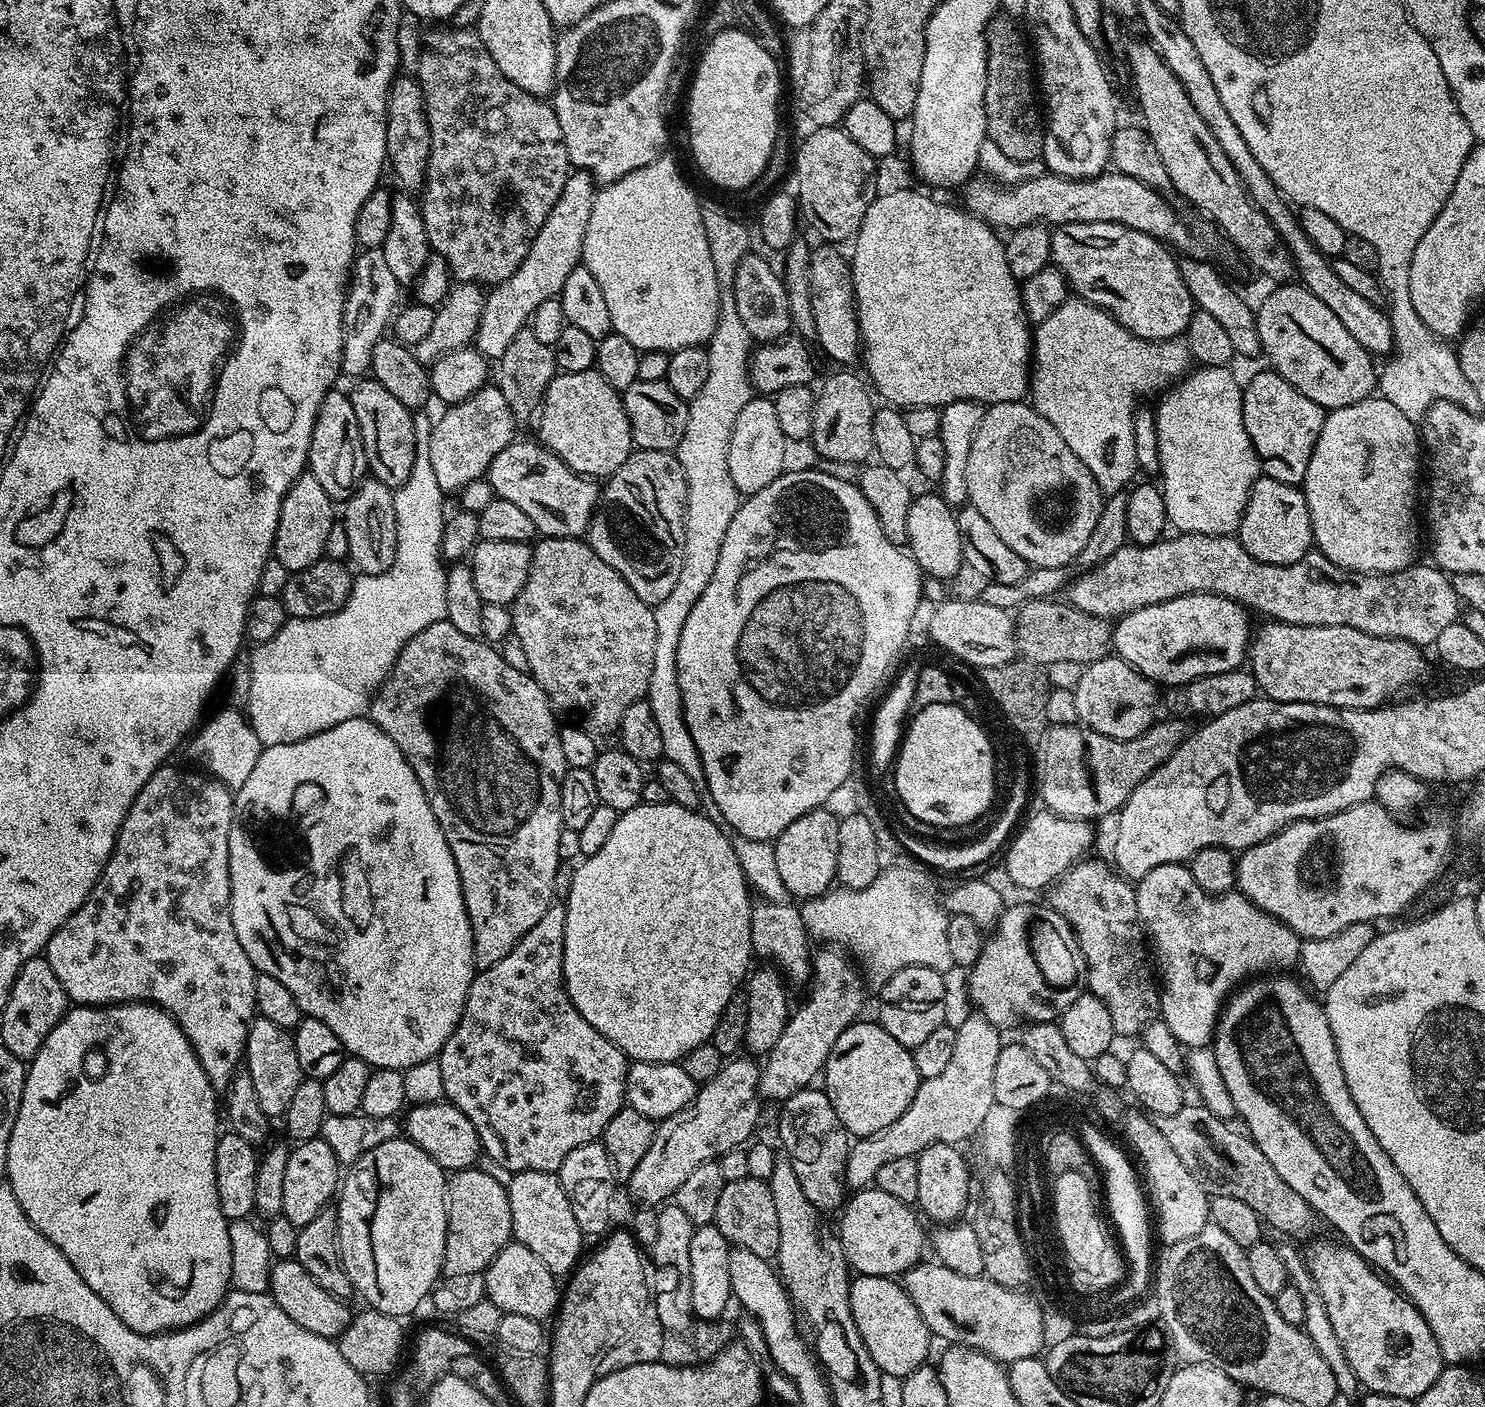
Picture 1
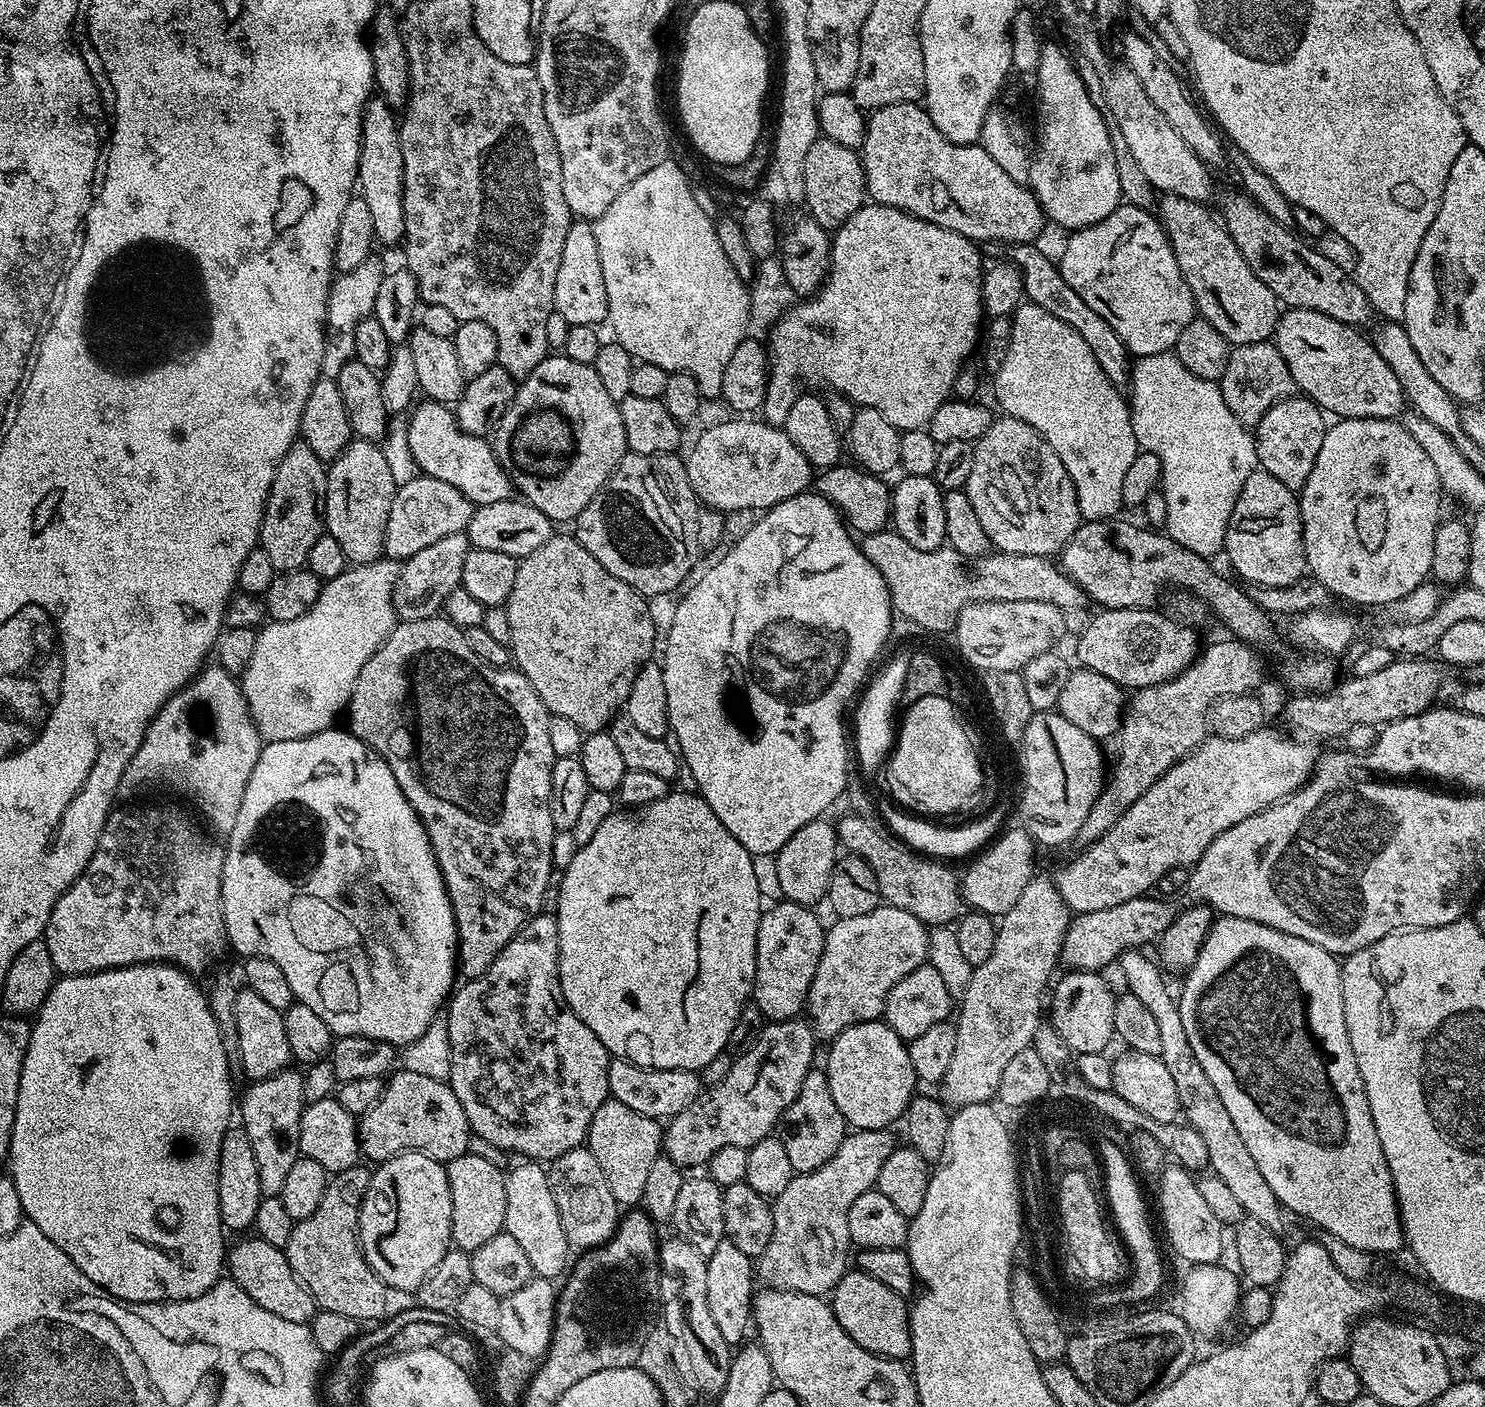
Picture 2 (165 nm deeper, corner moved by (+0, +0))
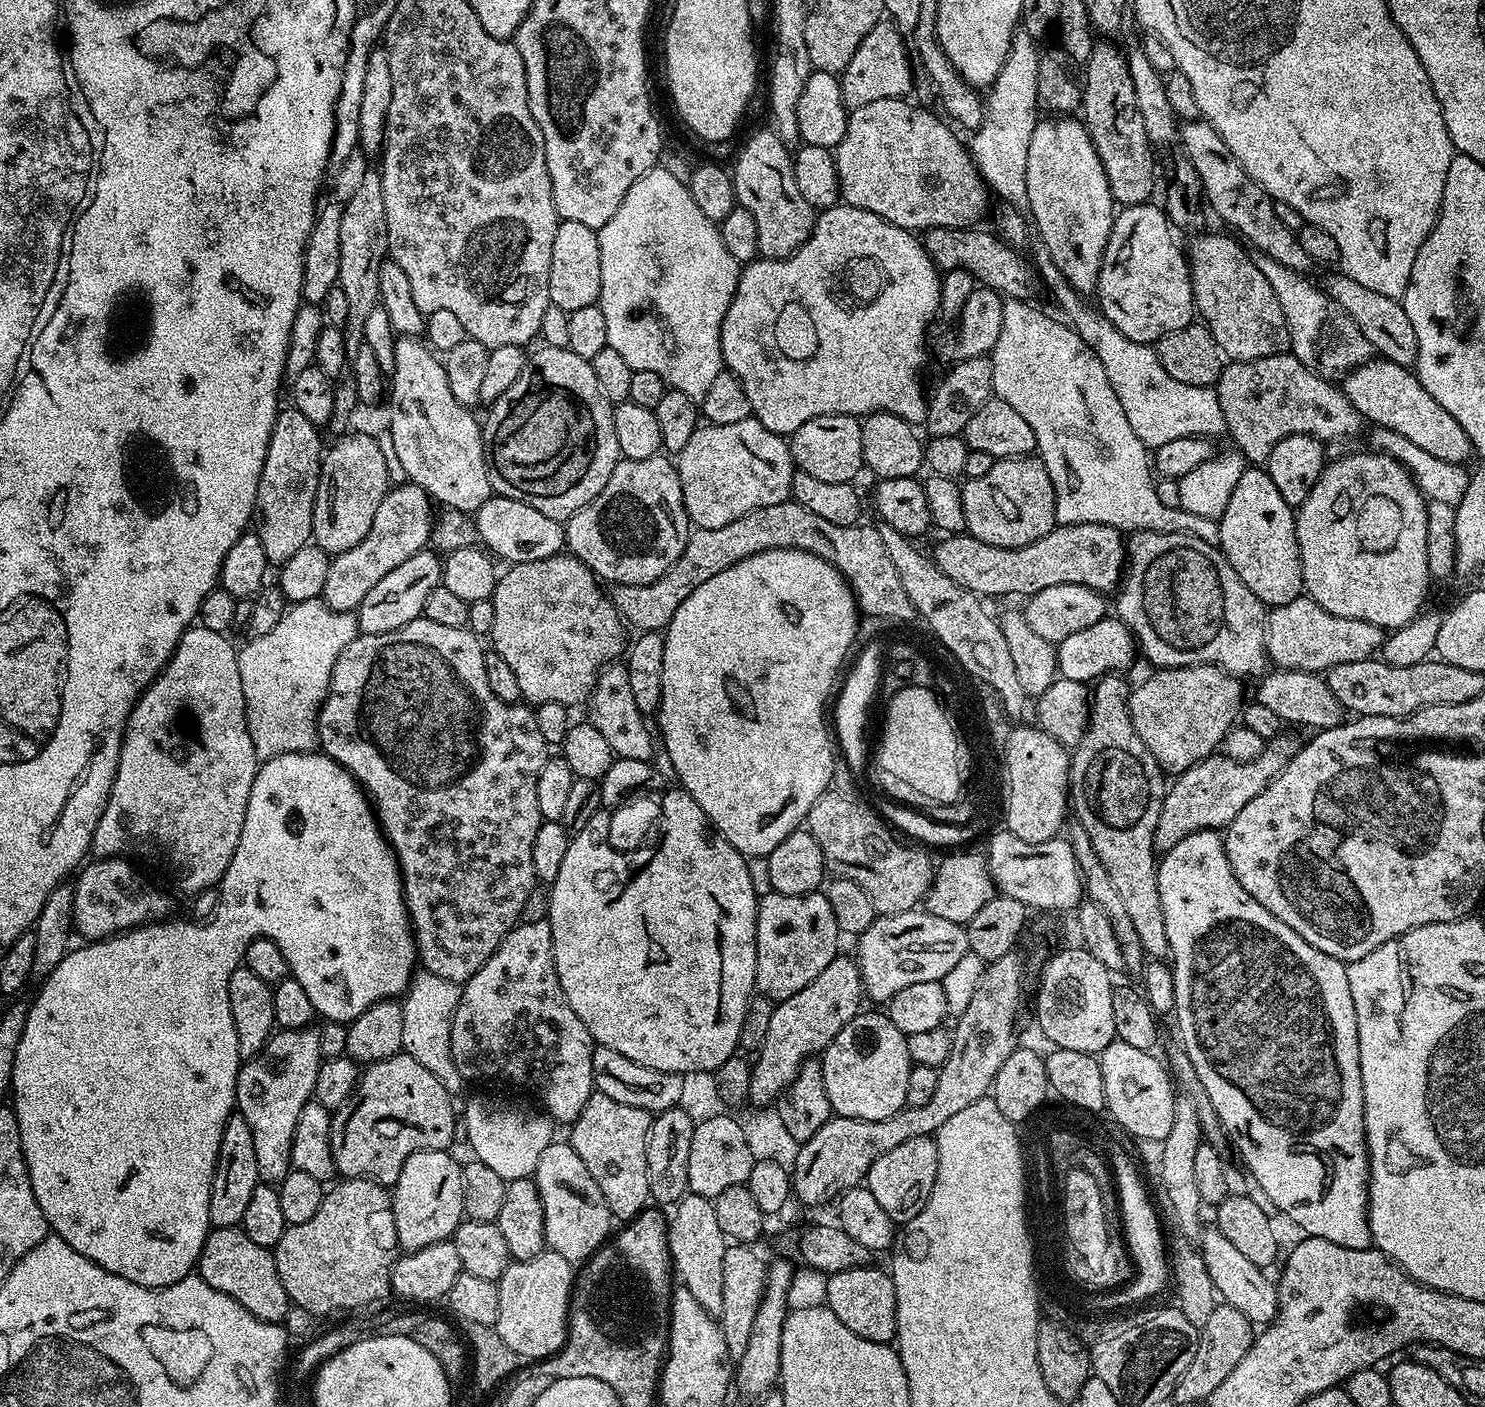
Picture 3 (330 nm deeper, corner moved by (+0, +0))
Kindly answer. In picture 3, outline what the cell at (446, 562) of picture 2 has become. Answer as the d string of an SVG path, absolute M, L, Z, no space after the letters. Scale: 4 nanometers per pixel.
M425 550L406 558L402 566L394 566L394 570L390 570L390 574L386 574L386 578L375 584L370 589L370 594L366 594L366 598L362 598L360 607L354 612L359 631L365 636L386 634L421 619L426 598L430 598L430 590L442 583L443 575L444 565L435 551Z

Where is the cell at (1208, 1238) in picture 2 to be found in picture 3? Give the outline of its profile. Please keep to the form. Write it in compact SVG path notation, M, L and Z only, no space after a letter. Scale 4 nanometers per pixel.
M1215 1226L1205 1227L1201 1231L1198 1249L1205 1260L1215 1291L1223 1303L1234 1306L1234 1310L1242 1310L1242 1314L1246 1314L1253 1326L1267 1326L1275 1320L1278 1294L1276 1284L1264 1277L1265 1269L1250 1262L1250 1258L1245 1258Z

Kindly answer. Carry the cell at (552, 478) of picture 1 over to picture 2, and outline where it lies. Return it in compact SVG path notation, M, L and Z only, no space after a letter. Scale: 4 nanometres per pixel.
M430 399L423 403L417 403L408 417L410 451L419 471L441 482L450 482L450 486L462 490L474 506L509 499L514 492L512 482L496 461L491 443L485 437L463 432L456 425L451 407Z

